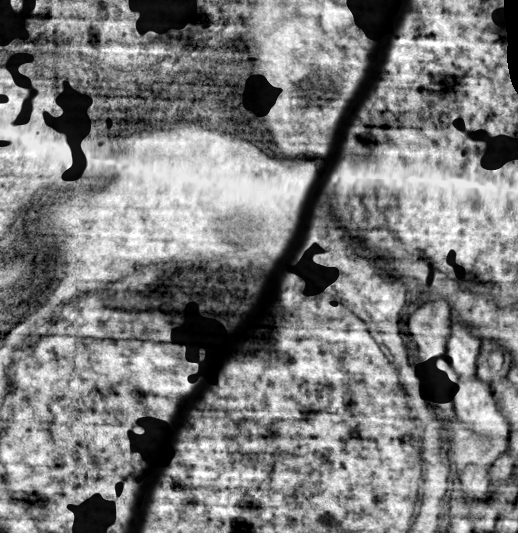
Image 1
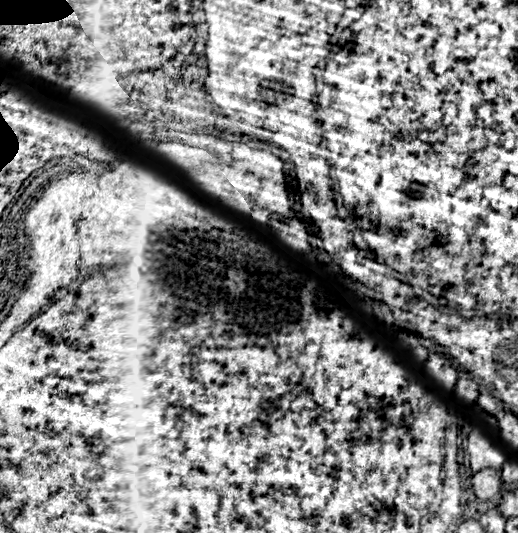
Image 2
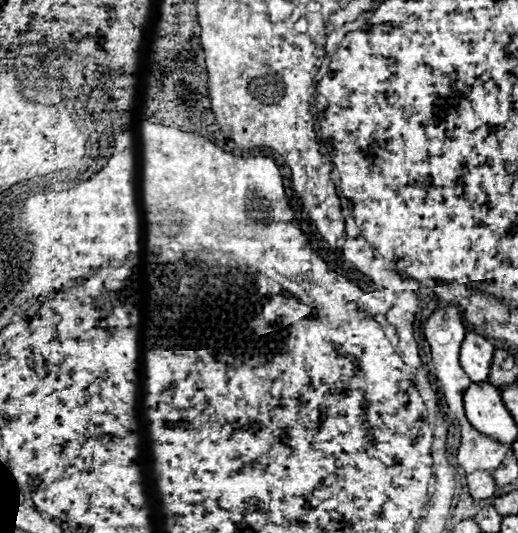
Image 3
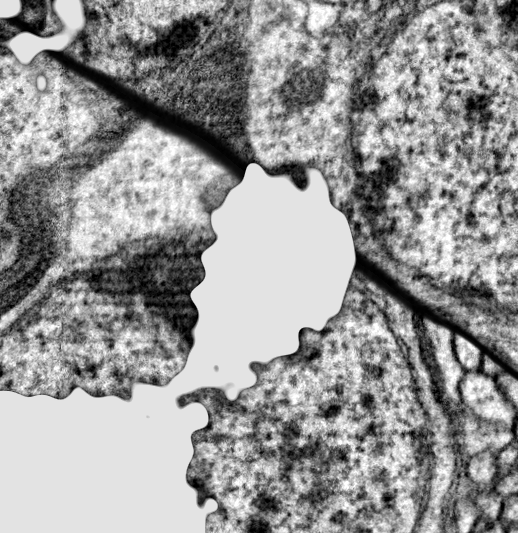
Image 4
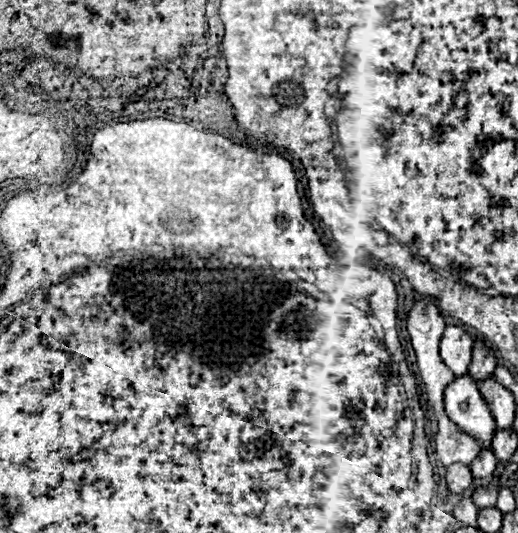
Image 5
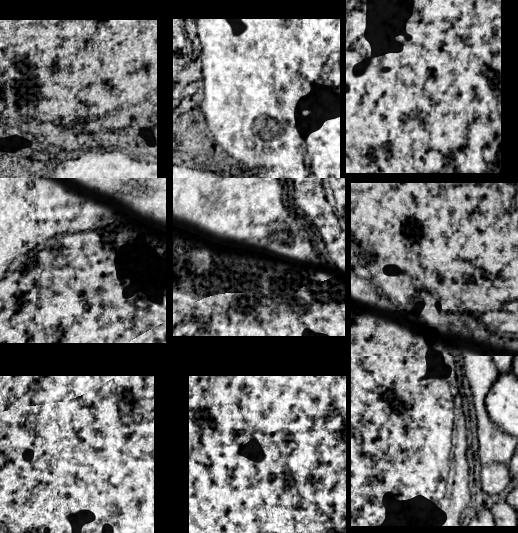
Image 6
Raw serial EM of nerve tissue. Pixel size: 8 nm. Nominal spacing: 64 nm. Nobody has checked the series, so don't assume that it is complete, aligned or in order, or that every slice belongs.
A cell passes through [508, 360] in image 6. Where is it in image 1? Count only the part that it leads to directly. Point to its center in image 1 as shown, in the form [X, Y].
[463, 347]

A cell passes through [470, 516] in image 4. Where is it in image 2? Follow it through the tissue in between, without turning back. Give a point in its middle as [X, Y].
[471, 532]

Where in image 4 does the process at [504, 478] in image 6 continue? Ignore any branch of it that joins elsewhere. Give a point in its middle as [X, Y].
[482, 468]

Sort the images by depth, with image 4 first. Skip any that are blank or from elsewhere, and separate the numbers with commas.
4, 1, 3, 5, 2, 6

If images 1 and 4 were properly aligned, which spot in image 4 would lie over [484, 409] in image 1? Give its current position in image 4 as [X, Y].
[490, 404]

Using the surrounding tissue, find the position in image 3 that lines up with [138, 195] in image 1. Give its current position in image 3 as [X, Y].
[114, 192]

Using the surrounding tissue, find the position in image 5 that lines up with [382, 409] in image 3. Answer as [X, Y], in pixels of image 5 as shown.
[364, 396]

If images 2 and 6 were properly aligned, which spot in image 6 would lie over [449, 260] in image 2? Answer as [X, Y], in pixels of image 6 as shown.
[450, 294]

